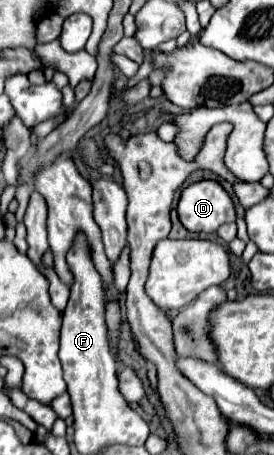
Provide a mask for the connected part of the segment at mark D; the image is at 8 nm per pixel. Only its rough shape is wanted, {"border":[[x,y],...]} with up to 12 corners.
{"border":[[217,180],[181,192],[179,220],[189,232],[235,222],[231,196]]}

